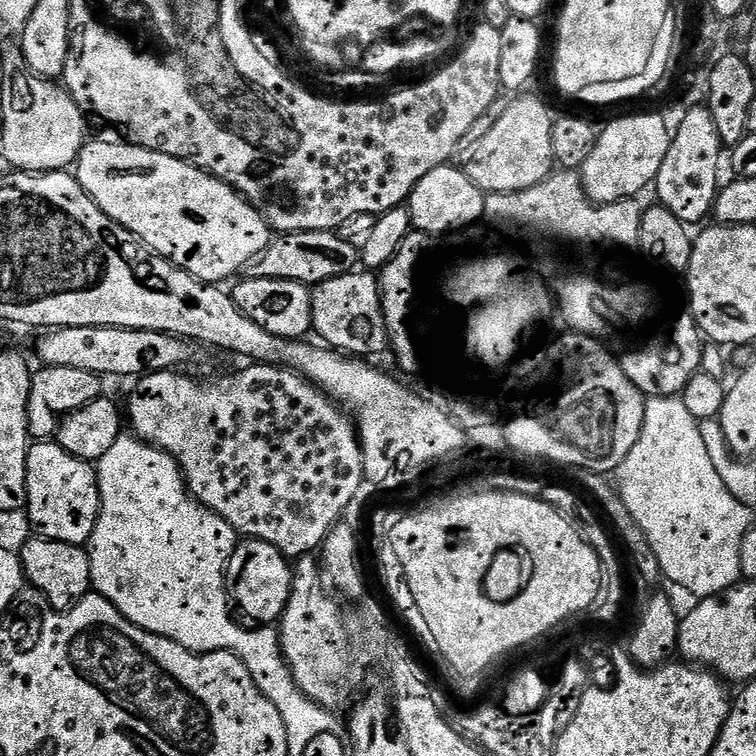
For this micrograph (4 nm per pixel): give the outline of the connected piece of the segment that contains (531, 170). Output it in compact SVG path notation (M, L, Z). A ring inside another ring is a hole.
M520 94L515 97L516 100L513 104L505 103L503 105L504 113L502 114L502 118L498 118L498 122L494 122L494 127L490 129L489 132L486 133L486 138L480 139L475 146L472 147L472 151L467 153L466 160L468 160L468 164L466 163L466 171L470 179L480 187L480 189L486 193L497 193L497 192L518 192L522 190L526 190L528 187L536 186L544 179L546 179L549 175L551 175L554 171L554 161L552 158L552 121L554 119L554 112L551 112L550 109L547 108L546 105L543 104L542 101L539 100L536 96L524 96L528 94Z

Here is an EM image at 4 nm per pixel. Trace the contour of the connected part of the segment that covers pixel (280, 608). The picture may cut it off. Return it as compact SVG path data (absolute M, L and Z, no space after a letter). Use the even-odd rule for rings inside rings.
M246 538L237 543L234 554L228 560L225 572L226 590L233 603L237 603L254 620L253 623L270 626L284 615L292 592L292 573L293 569L284 553L268 542Z

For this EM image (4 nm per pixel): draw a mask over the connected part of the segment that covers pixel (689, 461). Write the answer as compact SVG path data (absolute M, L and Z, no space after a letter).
M650 396L644 402L644 425L638 442L620 463L619 496L642 528L660 563L663 579L685 588L692 598L718 596L728 588L735 588L741 579L740 547L742 538L753 528L753 509L735 500L719 477L719 470L711 461L702 442L700 421L686 410L680 396Z

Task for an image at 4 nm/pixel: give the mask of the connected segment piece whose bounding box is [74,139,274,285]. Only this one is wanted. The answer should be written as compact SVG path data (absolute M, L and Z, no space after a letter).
M89 139L87 143L85 143L84 149L80 151L80 155L74 165L74 175L77 182L84 187L84 193L114 222L118 222L126 230L130 230L133 237L135 237L145 249L151 250L155 255L170 261L174 266L186 270L194 278L198 278L203 282L203 284L219 285L221 282L224 282L220 280L229 279L228 281L231 281L237 274L243 273L245 269L247 269L249 262L262 250L266 250L266 246L273 240L273 229L269 228L268 220L261 214L259 207L250 203L245 196L240 195L236 189L232 188L224 180L219 180L217 176L211 176L207 170L197 168L194 164L188 164L184 160L179 160L178 158L170 158L166 154L155 152L149 148L141 148L139 144L129 144L127 142L119 143L120 144L115 144L112 140Z

